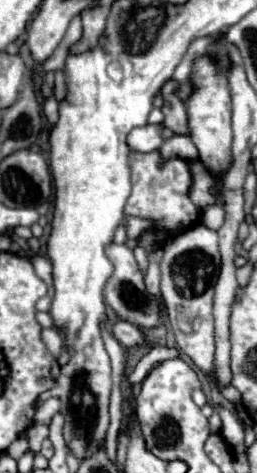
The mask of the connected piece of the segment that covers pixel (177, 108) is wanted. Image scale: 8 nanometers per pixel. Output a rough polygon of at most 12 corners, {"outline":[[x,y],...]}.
{"outline":[[179,82],[163,86],[163,124],[189,134],[185,104],[175,96]]}

